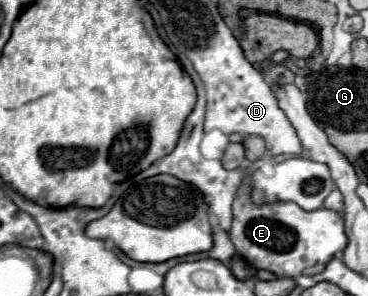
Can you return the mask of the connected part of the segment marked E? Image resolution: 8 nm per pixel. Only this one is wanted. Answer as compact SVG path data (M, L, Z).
M243 183L233 201L233 227L229 237L241 257L255 269L267 269L275 277L317 275L327 267L335 253L347 247L347 235L343 227L343 213L319 207L315 211L303 211L295 203L271 203L255 205L249 197L251 187Z

